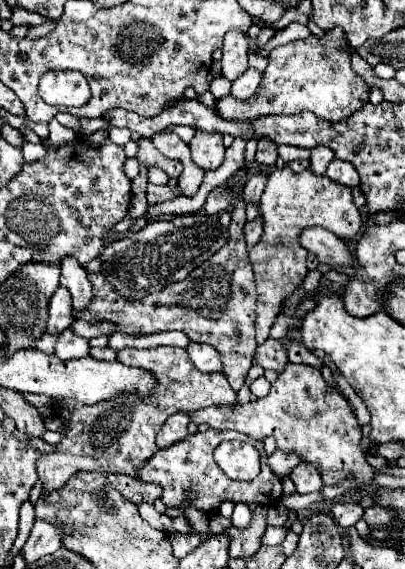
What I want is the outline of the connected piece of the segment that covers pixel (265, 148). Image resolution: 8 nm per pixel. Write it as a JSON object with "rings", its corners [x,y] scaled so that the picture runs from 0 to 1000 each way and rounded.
{"rings":[[[659,241],[640,244],[630,283],[649,286],[649,290],[674,290],[679,279],[684,279],[684,255],[679,255],[679,248],[669,248],[669,244],[659,244]]]}

